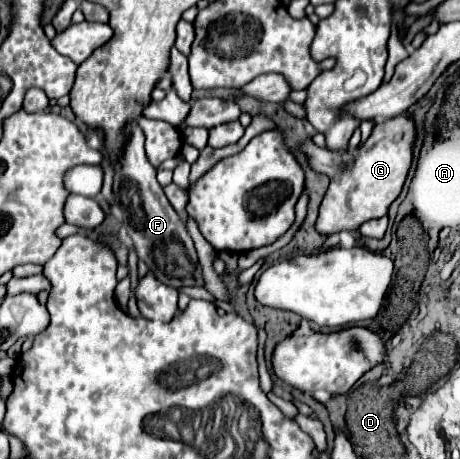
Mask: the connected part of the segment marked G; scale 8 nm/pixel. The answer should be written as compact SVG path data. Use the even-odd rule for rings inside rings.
M399 114L385 122L377 122L367 142L351 152L329 152L315 146L311 140L305 140L301 144L301 152L305 154L309 168L331 178L331 186L321 202L321 218L317 230L325 236L331 236L341 230L357 230L363 222L385 216L391 202L399 196L405 184L413 160L413 146L415 124L413 116L409 114Z

